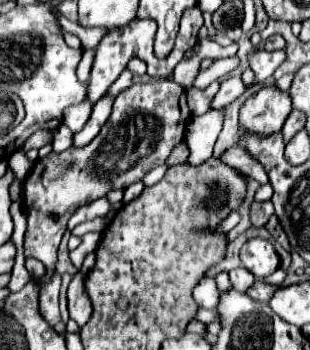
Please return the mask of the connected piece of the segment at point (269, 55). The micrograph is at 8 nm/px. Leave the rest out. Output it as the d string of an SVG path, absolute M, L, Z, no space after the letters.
M261 48L253 50L249 54L249 64L251 64L251 70L255 72L253 84L263 84L269 76L273 76L273 72L283 62L283 58L285 58L283 50L279 50L279 52L267 52L267 50L261 50Z

